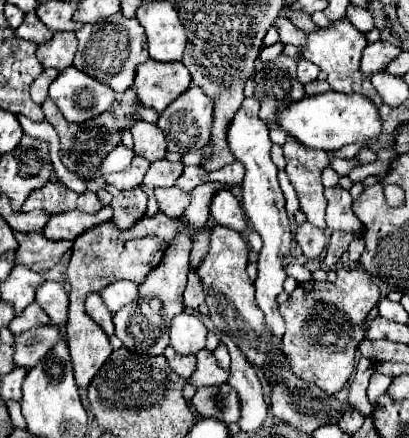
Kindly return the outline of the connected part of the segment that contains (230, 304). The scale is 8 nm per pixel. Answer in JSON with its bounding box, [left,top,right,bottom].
[197,224,275,366]

